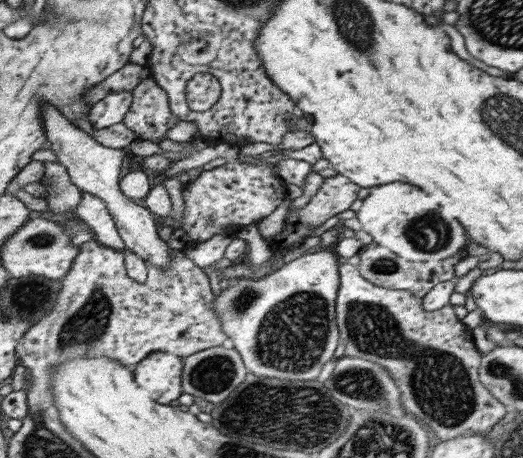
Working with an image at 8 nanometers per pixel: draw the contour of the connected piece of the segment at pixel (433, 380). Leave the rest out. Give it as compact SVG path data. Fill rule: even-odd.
M348 262L341 263L339 275L342 284L336 299L336 312L340 341L344 344L343 355L367 359L387 369L401 385L405 407L423 419L441 437L439 441L459 437L469 430L491 435L491 427L507 415L507 405L501 403L481 381L480 367L484 354L475 347L472 329L455 315L455 309L447 304L441 309L429 311L424 307L424 298L412 291L375 285L361 275L358 266Z

